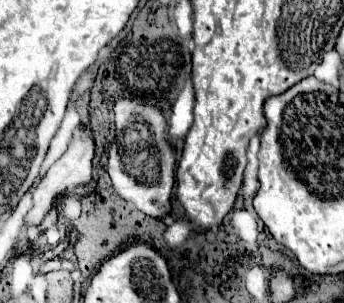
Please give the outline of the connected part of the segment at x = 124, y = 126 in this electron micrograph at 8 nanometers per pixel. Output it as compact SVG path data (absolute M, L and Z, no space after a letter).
M118 98L114 102L114 138L108 154L108 174L116 194L144 214L162 218L170 212L174 162L176 158L166 140L166 118L162 112L156 106L146 106L132 98Z

